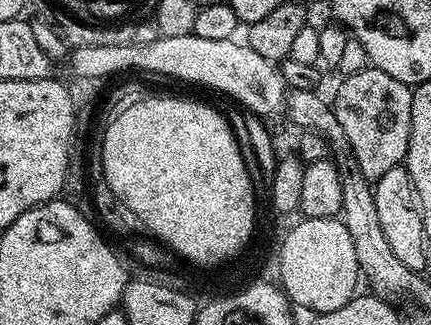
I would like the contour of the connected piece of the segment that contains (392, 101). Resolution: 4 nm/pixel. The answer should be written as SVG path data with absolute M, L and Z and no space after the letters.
M373 66L361 68L341 82L334 100L332 96L332 107L344 134L348 134L360 174L371 182L384 178L384 174L399 167L408 154L414 97L411 85L396 82L396 78Z

